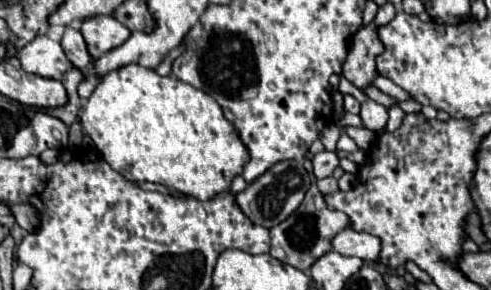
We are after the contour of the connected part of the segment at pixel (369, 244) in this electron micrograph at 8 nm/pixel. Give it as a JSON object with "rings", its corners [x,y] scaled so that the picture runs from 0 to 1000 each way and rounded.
{"rings":[[[701,790],[676,824],[680,866],[697,879],[725,879],[741,900],[766,900],[774,879],[774,824],[754,803],[729,803],[721,790]]]}

